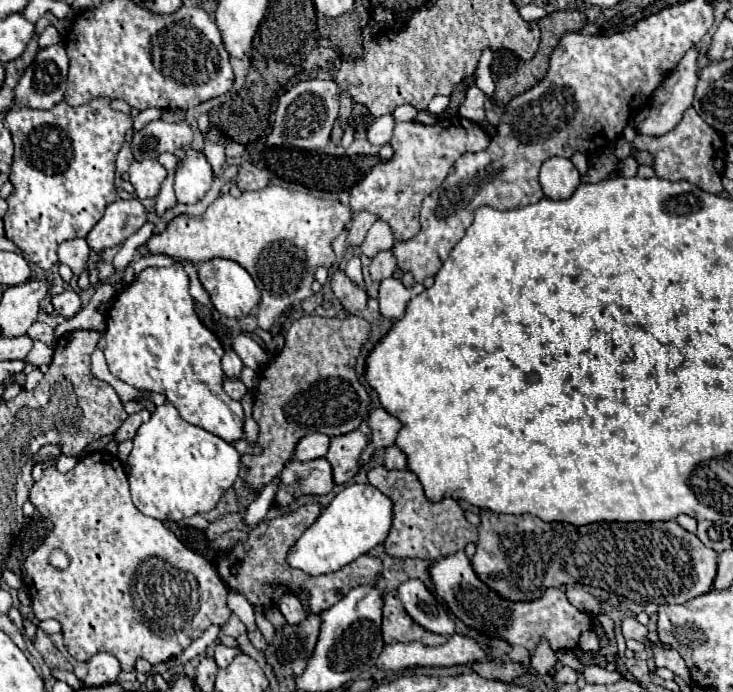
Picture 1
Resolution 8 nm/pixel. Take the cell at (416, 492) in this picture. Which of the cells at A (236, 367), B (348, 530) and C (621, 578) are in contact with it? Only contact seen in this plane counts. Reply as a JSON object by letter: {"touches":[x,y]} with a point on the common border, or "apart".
{"A":"apart","B":{"touches":[392,508]},"C":{"touches":[477,534]}}

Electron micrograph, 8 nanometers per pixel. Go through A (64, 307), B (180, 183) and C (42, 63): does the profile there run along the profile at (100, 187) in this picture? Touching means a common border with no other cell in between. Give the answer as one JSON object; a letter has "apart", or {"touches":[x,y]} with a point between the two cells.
{"A":"apart","B":"apart","C":{"touches":[38,109]}}

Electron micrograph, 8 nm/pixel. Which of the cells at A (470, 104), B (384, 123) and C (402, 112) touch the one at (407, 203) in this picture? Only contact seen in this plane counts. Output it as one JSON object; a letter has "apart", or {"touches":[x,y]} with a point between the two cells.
{"A":{"touches":[469,119]},"B":{"touches":[392,131]},"C":{"touches":[405,120]}}

